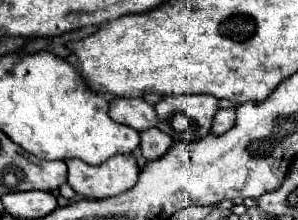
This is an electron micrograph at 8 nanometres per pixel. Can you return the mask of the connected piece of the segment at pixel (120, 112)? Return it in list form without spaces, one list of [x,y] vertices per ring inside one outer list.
[[[112,98],[108,116],[120,124],[128,124],[138,132],[156,126],[154,106],[144,98]]]

